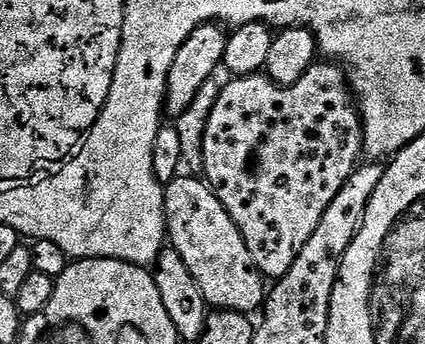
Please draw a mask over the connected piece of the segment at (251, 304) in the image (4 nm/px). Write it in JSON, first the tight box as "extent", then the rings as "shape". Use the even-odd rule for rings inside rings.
{"extent":[164,175,268,315],"shape":[[[179,175],[165,186],[164,193],[164,214],[167,215],[168,231],[171,246],[182,256],[183,262],[190,267],[190,273],[198,282],[199,287],[209,306],[219,310],[238,311],[247,315],[253,314],[265,304],[267,300],[268,287],[266,279],[257,267],[256,260],[250,254],[245,240],[242,239],[241,232],[238,231],[237,224],[233,217],[226,211],[226,207],[218,199],[211,189],[211,186],[203,179],[194,175],[185,177]]]}

